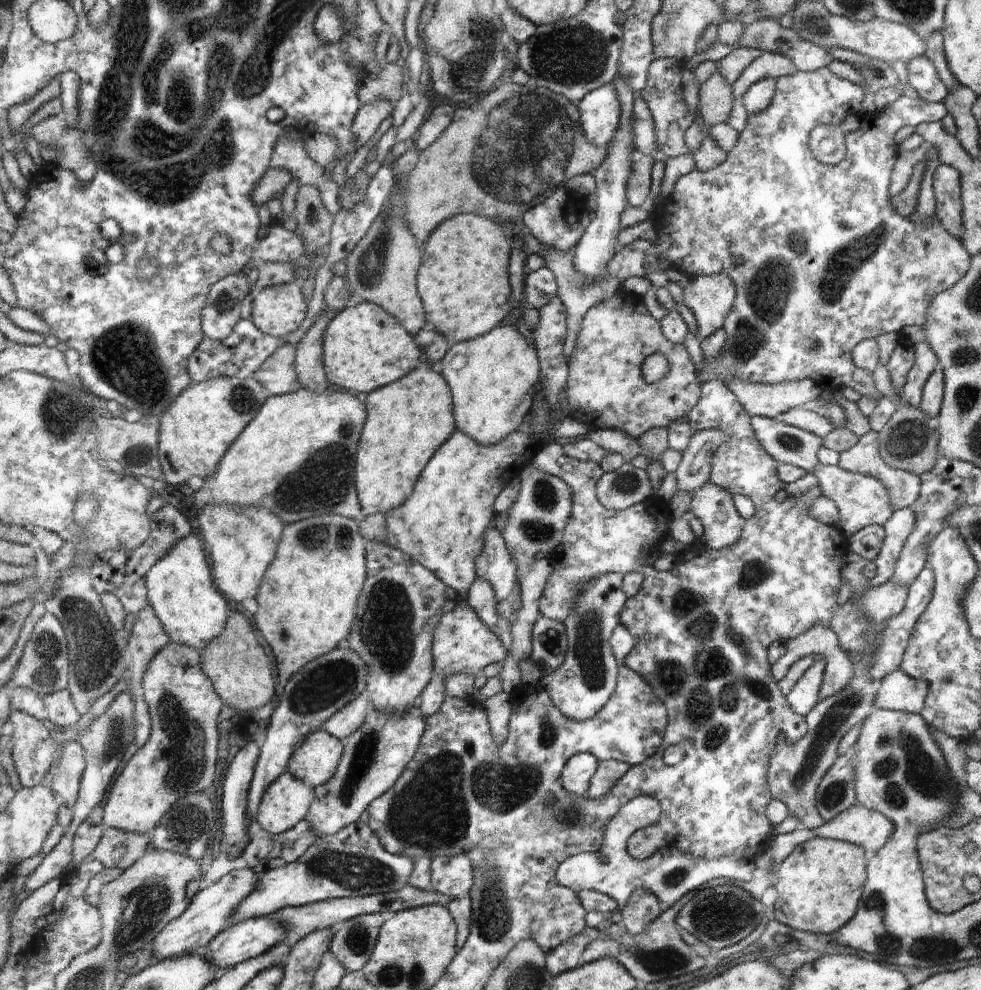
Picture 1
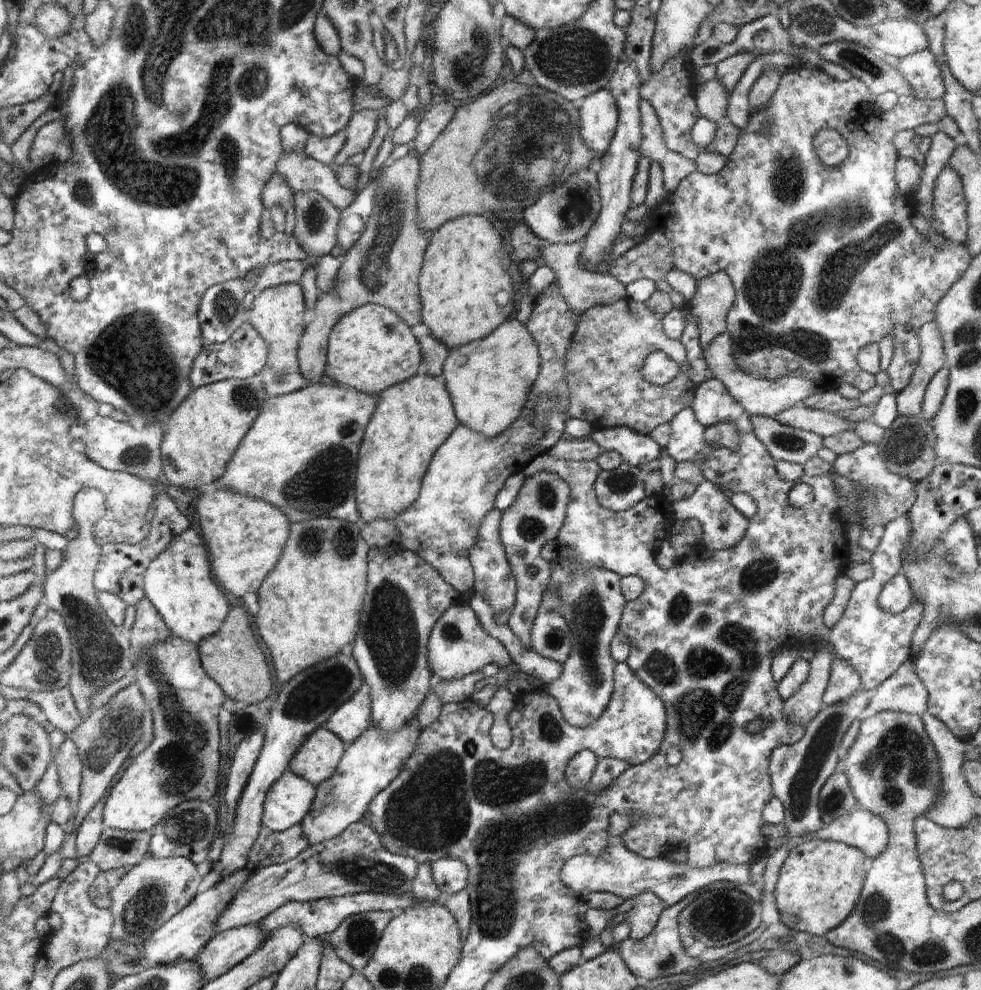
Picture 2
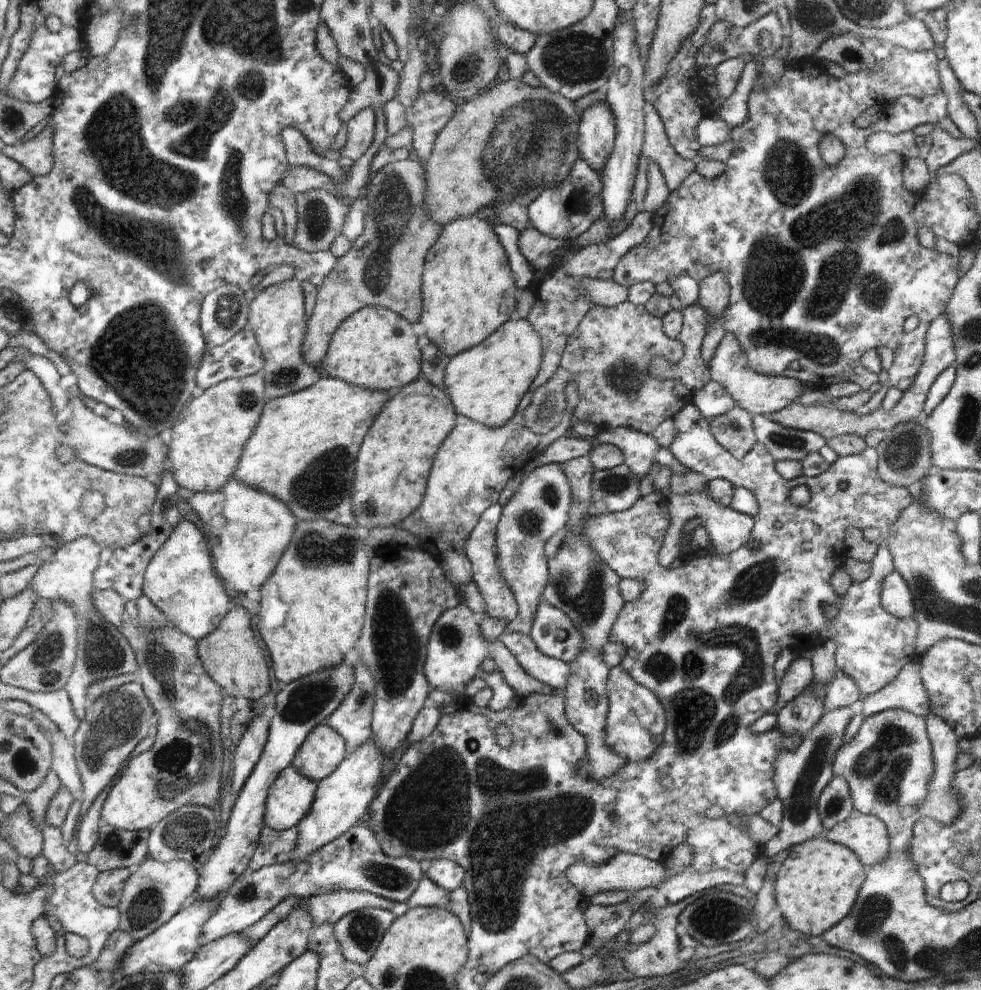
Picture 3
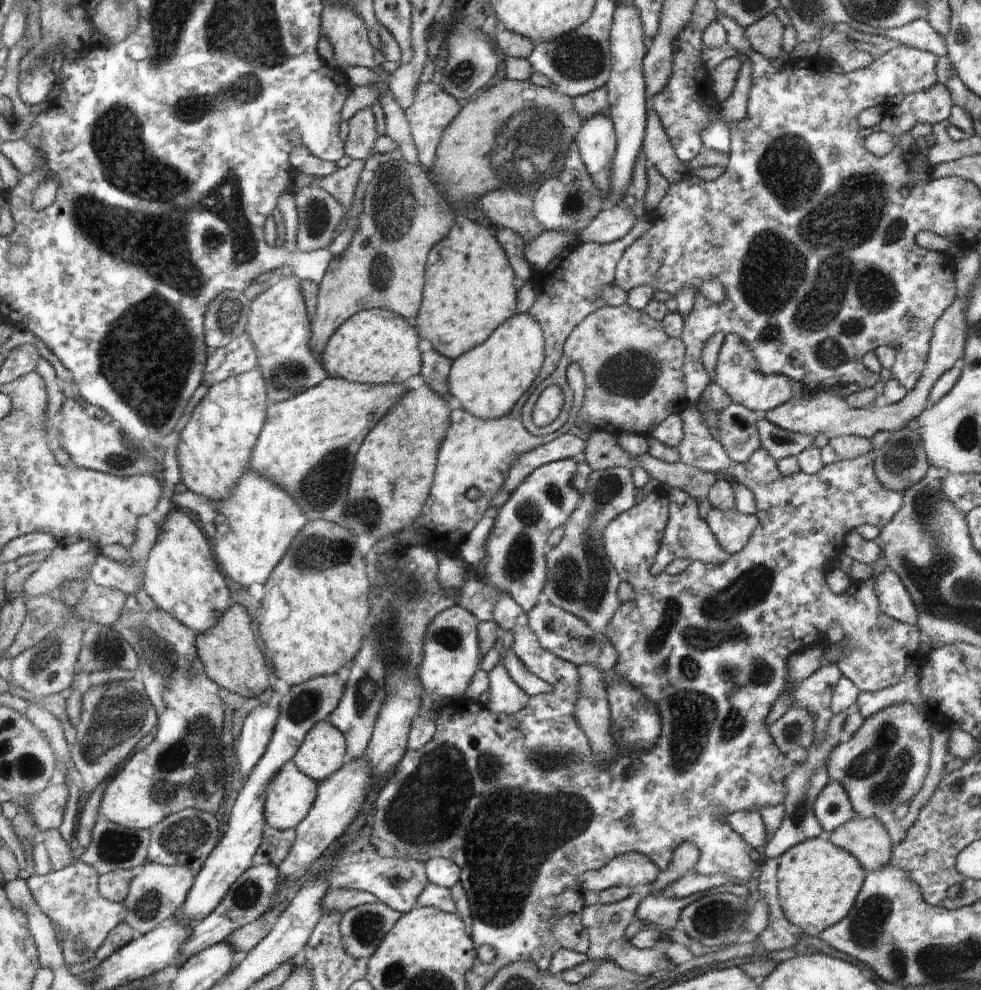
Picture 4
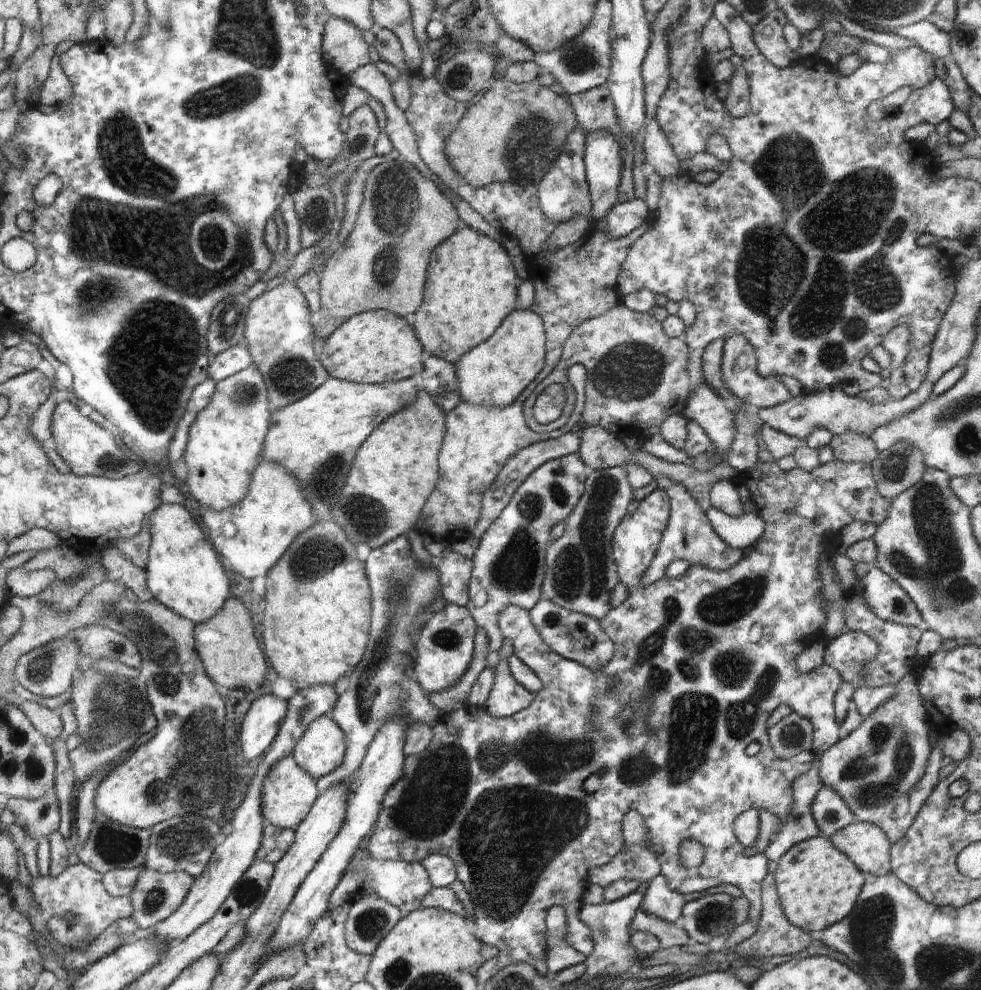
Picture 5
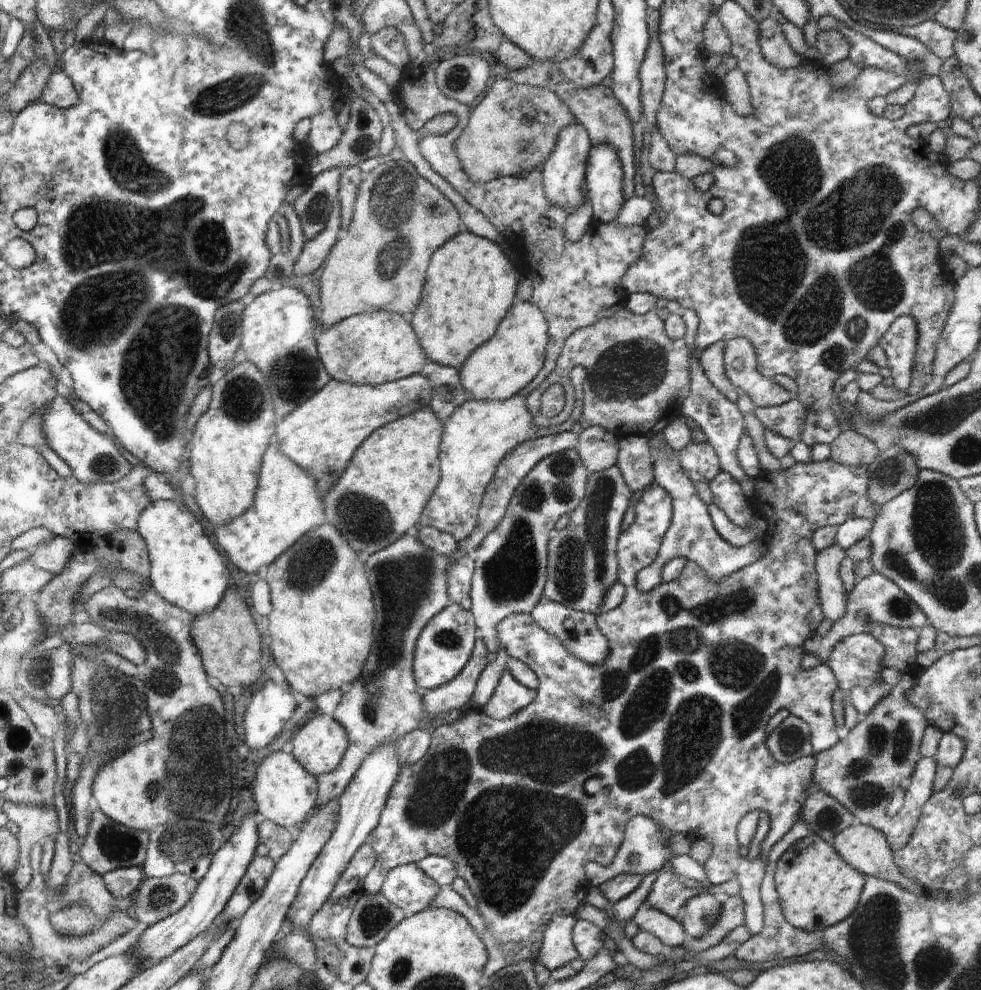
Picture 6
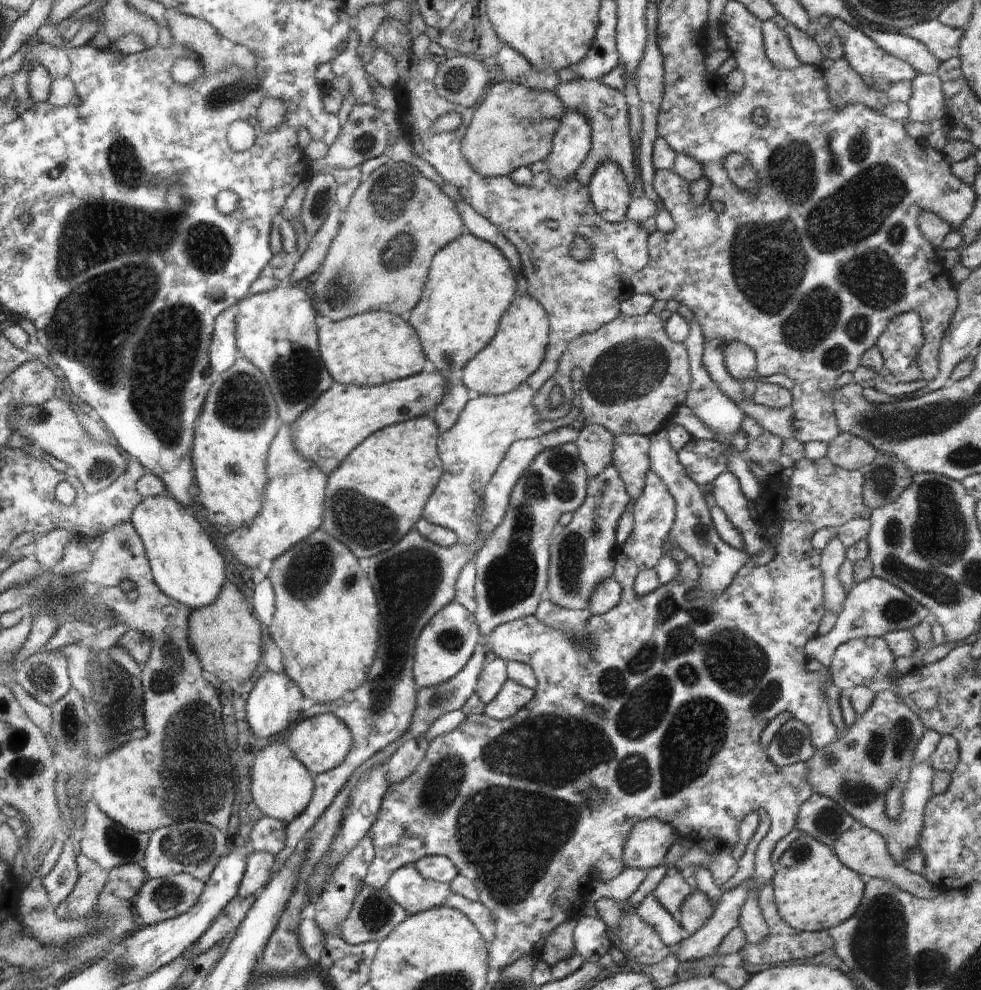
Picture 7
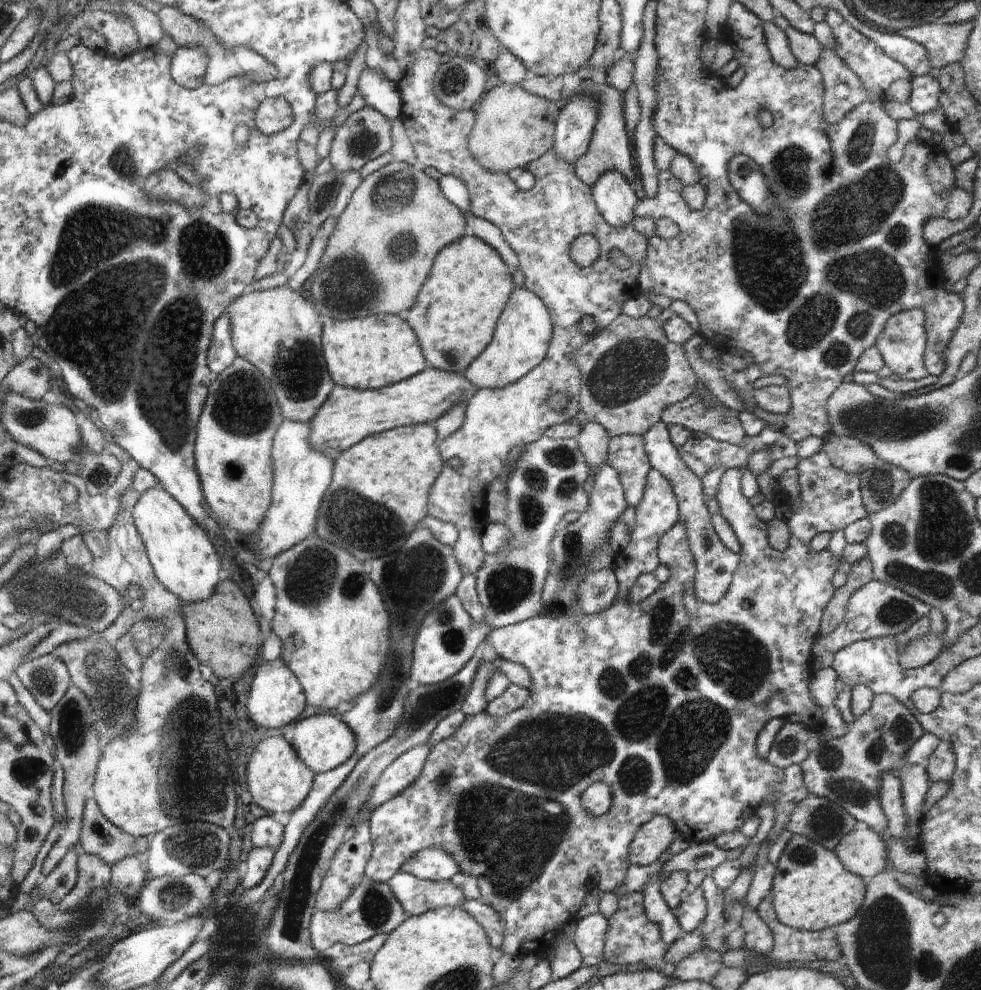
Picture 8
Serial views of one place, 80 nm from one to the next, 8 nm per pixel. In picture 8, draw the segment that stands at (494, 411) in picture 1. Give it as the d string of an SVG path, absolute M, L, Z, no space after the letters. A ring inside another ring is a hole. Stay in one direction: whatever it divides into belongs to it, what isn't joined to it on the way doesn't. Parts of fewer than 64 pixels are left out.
M525 286L513 289L498 317L490 344L468 365L464 375L478 389L497 389L515 383L543 361L552 333L551 316L540 297Z

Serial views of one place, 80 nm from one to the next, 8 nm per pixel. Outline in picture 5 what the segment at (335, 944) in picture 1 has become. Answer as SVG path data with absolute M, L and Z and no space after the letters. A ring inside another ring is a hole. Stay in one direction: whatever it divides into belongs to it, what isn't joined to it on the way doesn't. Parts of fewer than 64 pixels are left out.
M374 894L356 899L345 922L345 943L350 950L371 956L402 917L399 908Z

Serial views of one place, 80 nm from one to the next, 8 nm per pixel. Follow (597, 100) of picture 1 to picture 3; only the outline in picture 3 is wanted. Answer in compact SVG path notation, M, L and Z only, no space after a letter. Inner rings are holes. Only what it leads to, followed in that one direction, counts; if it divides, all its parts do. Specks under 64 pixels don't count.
M600 100L584 109L578 119L578 140L576 146L580 157L601 174L616 136L616 122L610 106L605 100Z

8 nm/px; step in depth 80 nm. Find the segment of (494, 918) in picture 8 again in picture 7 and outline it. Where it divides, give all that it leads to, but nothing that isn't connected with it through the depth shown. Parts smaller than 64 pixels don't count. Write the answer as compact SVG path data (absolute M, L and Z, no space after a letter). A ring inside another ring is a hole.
M452 893L443 904L463 912L476 925L488 946L496 938L493 916L479 900L472 902L459 894Z

